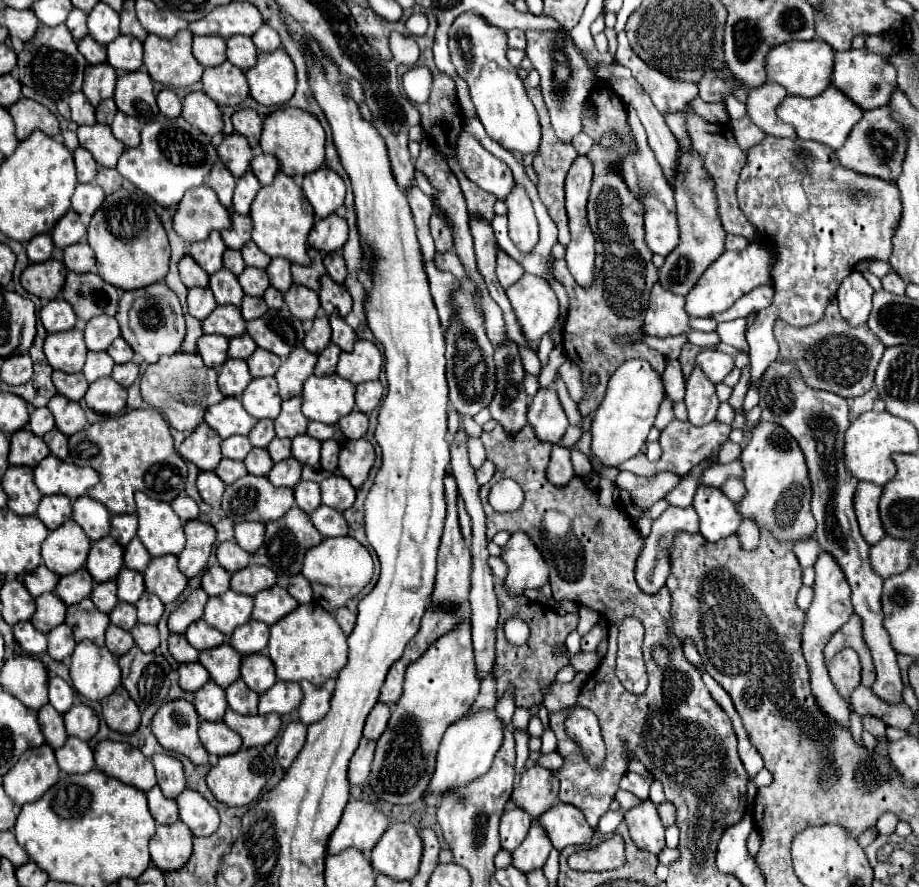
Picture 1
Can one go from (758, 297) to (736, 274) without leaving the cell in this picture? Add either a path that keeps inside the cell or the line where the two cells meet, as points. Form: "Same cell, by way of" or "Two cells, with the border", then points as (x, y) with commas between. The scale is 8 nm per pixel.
Two cells, with the border (712, 318), (714, 315), (727, 311), (742, 295), (749, 293), (754, 287), (758, 287), (758, 285), (772, 286)

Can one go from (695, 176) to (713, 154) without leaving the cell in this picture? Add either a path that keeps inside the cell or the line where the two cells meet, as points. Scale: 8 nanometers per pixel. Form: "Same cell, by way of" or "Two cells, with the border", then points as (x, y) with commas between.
Two cells, with the border (693, 148), (700, 153), (701, 158), (704, 160), (705, 170), (712, 176), (715, 183), (718, 211), (727, 234)

